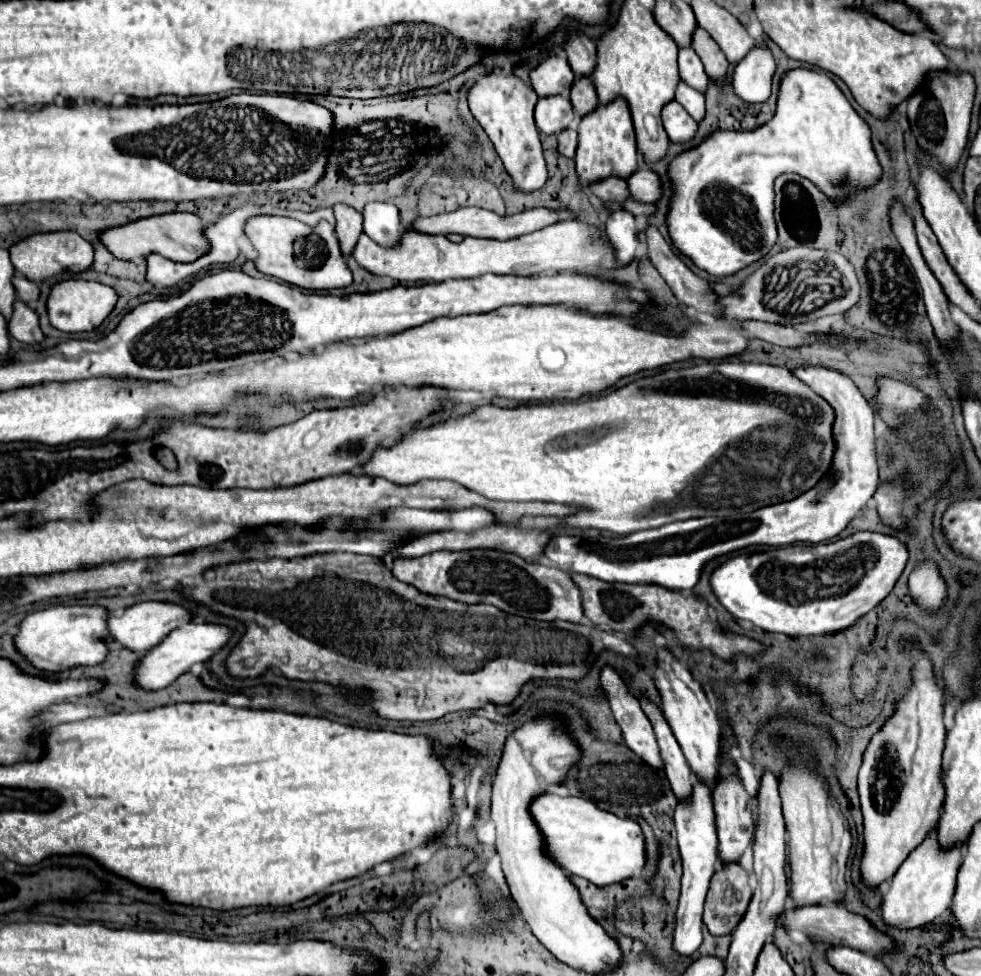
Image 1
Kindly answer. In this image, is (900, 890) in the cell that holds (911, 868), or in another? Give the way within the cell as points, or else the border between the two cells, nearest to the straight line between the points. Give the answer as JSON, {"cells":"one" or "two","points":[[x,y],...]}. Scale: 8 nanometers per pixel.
{"cells":"one","points":[[903,877]]}

